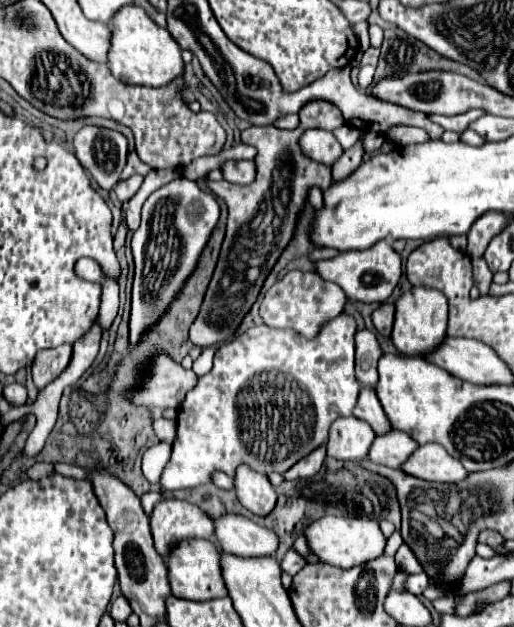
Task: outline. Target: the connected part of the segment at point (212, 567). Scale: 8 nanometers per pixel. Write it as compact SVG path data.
M181 540L171 548L171 552L165 558L167 564L167 574L169 574L169 586L171 594L185 598L185 600L211 600L225 596L227 590L223 586L223 576L219 568L219 550L211 540Z

